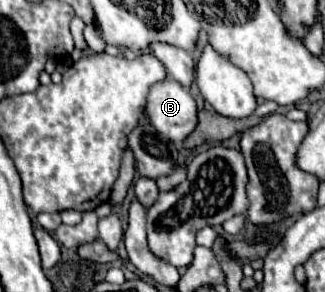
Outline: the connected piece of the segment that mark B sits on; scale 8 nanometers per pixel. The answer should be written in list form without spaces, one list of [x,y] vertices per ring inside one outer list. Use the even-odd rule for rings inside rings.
[[[172,78],[150,86],[146,114],[152,126],[172,142],[182,142],[198,122],[194,98]]]

